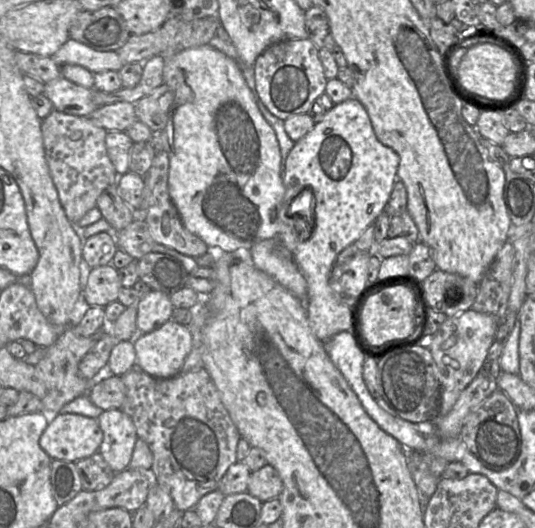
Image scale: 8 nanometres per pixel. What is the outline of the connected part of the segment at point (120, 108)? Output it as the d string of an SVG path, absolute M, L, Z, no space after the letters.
M129 102L103 105L88 116L96 125L107 131L123 131L138 121L135 106Z

